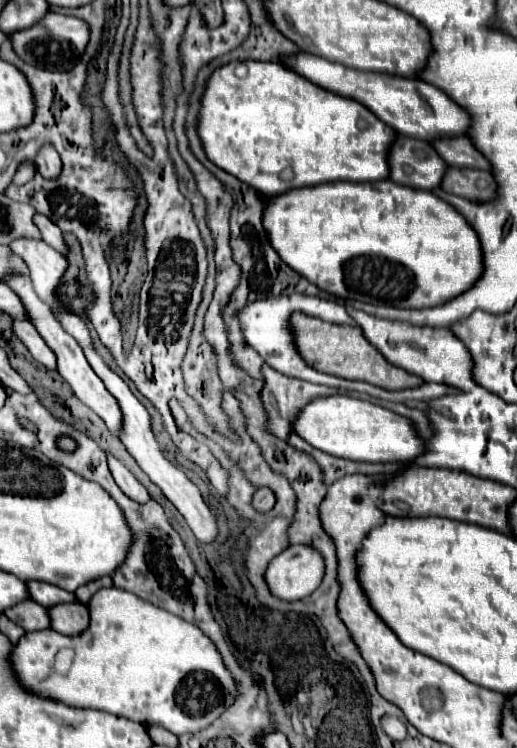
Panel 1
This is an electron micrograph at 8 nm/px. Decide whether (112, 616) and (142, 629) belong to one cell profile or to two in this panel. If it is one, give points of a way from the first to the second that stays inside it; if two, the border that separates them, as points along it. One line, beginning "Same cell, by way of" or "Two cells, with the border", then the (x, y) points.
Same cell, by way of (127, 620)

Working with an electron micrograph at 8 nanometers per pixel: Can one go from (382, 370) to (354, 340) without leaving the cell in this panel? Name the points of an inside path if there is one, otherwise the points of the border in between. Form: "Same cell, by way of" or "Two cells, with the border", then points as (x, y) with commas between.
Same cell, by way of (366, 358)

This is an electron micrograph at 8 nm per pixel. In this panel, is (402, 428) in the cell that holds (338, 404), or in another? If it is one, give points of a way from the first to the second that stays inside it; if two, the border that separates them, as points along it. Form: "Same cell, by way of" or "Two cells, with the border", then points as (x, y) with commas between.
Same cell, by way of (368, 419)

